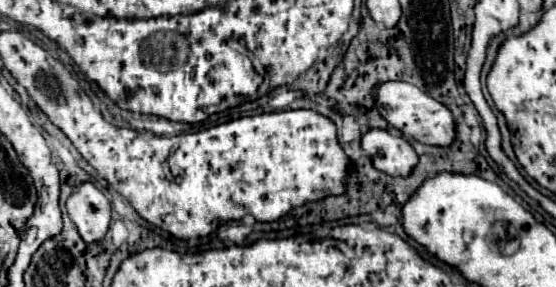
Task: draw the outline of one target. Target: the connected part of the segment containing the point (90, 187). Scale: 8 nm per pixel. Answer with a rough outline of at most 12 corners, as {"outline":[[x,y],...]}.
{"outline":[[89,181],[67,199],[83,241],[105,237],[109,199]]}

